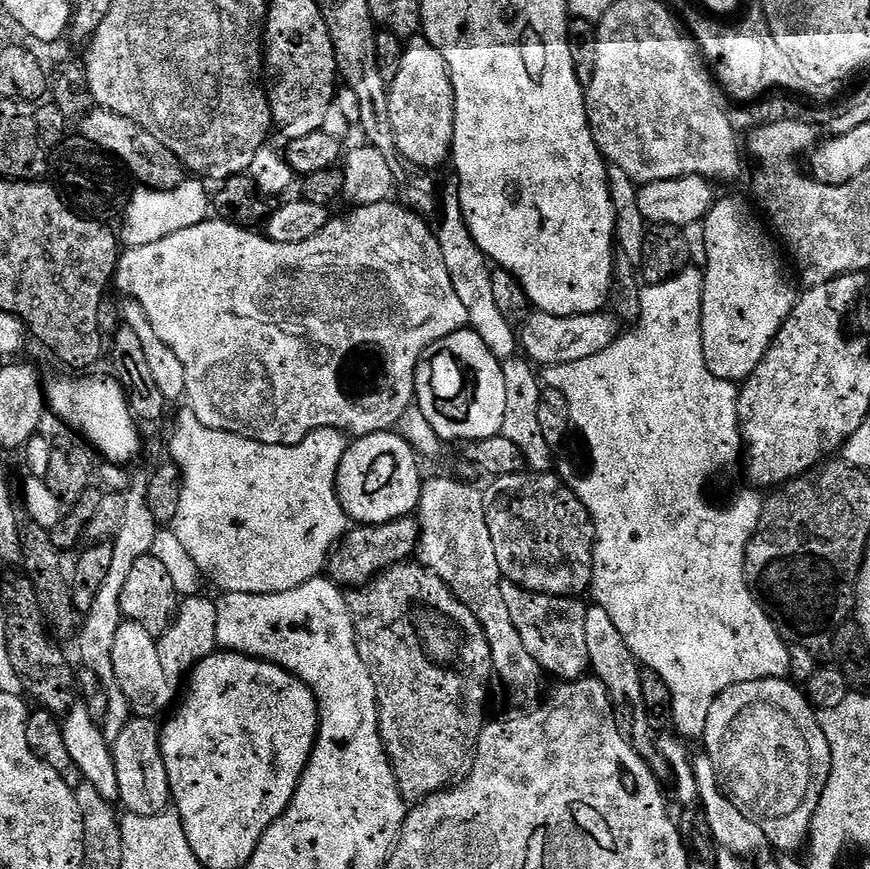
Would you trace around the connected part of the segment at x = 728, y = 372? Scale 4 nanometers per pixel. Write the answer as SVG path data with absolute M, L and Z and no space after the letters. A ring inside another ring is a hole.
M724 196L721 200L719 197L702 221L705 264L700 319L702 354L714 378L733 382L743 382L750 374L754 374L754 370L758 370L766 350L770 350L778 330L782 330L786 318L792 312L798 295L797 289L792 289L792 284L788 281L788 272L784 269L785 257L782 252L780 257L780 252L776 249L777 241L770 235L765 221L757 215L753 205L749 201L748 204L736 196Z

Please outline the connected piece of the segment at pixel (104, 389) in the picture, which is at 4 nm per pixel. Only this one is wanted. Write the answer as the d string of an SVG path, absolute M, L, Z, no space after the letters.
M64 374L68 376L60 376L57 380L47 381L46 384L46 404L50 409L53 417L59 418L69 428L82 434L83 439L97 453L100 452L105 456L105 461L111 462L113 465L128 466L132 459L140 452L140 431L141 425L135 416L132 415L132 407L128 405L128 393L124 391L119 380L104 376L92 376L96 374L84 374L81 380L75 380L75 375Z

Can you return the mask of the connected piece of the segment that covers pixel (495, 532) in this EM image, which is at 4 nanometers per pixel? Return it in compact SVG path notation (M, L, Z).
M525 470L509 476L498 476L489 488L483 489L486 526L490 526L490 539L494 541L494 554L498 557L500 575L507 583L516 584L531 592L551 596L580 598L592 587L592 563L596 549L596 527L590 514L567 483L564 484L548 470Z

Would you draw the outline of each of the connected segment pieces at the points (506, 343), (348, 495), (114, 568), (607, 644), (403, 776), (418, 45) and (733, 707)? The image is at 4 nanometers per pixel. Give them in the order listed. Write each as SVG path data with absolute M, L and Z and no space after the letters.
M455 187L443 189L442 207L438 212L440 228L435 229L436 237L442 250L442 258L446 262L446 270L450 270L450 282L454 282L454 290L462 306L466 306L468 328L486 342L486 350L501 360L511 360L518 352L518 332L513 324L498 311L494 299L493 265L488 255L474 242L470 230L466 226L464 211L460 205L460 194Z
M399 431L375 432L353 439L336 471L334 491L349 521L357 525L388 524L413 515L420 507L420 464L418 453Z
M133 475L124 497L126 498L126 511L122 517L122 526L116 532L111 541L112 557L110 558L110 570L106 570L106 578L102 578L102 586L98 594L94 594L94 602L86 609L85 618L78 628L80 636L80 660L100 679L104 692L108 695L108 713L102 716L104 737L109 742L118 738L128 721L133 719L134 713L128 705L126 694L118 686L118 678L114 674L114 660L112 650L114 648L114 634L118 634L124 615L120 609L122 602L122 589L126 587L126 578L134 567L138 558L149 555L154 546L154 538L158 531L158 525L154 514L150 514L150 506L146 502L146 490L148 489L148 476Z
M592 604L587 607L585 639L589 667L596 679L606 686L617 720L630 733L632 745L641 756L647 758L648 765L652 767L657 777L664 778L664 775L669 775L670 772L668 761L663 755L657 754L657 745L654 740L652 744L651 738L648 737L650 725L646 714L646 702L642 702L642 678L640 677L642 665L626 646L625 639L618 632L609 614L600 605Z
M419 562L393 564L391 568L385 569L379 576L369 580L367 584L349 591L347 598L350 614L354 618L358 654L362 654L362 662L366 662L366 670L370 670L370 678L374 678L376 697L380 707L380 737L384 743L384 752L392 763L401 794L405 801L419 802L435 792L443 792L445 788L453 787L469 771L472 758L476 755L476 743L480 741L480 735L486 723L484 715L488 712L488 687L494 684L490 642L478 618L455 596L450 586L446 586L446 582L438 578L438 574L434 574Z
M423 34L411 37L403 47L404 53L402 53L398 76L388 85L390 126L394 130L394 142L400 153L410 158L410 162L414 162L420 168L436 170L439 164L447 165L452 155L456 107L450 69L446 66L446 58L442 58L440 51Z
M788 678L747 680L741 684L730 686L721 696L715 697L712 701L710 714L706 718L706 730L702 737L702 743L704 743L703 751L714 762L716 777L720 780L720 787L724 789L724 793L734 802L734 806L738 806L738 810L742 810L742 814L746 814L746 818L750 818L750 822L758 822L758 827L762 829L762 834L766 834L768 843L773 849L779 850L781 848L784 852L798 851L796 853L799 853L805 847L808 831L812 828L814 810L818 810L818 802L822 798L822 790L830 778L832 755L830 754L830 742L826 742L826 734L820 725L817 709L813 707L808 696L801 689L799 692L795 687L799 688Z

